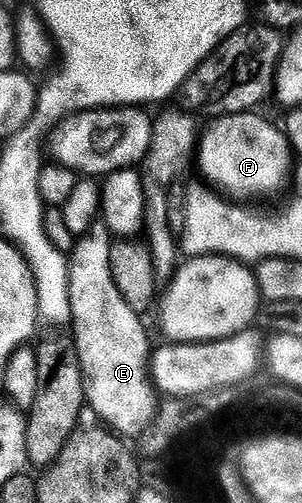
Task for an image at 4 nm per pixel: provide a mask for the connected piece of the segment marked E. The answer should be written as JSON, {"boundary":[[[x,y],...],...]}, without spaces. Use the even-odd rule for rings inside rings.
{"boundary":[[[97,223],[92,229],[77,240],[76,246],[68,257],[68,290],[70,291],[71,336],[77,357],[80,360],[80,371],[84,377],[84,396],[87,408],[93,409],[101,417],[103,424],[111,432],[121,438],[139,438],[153,426],[158,410],[158,390],[150,372],[150,348],[148,349],[148,333],[144,330],[141,314],[130,311],[126,299],[118,291],[114,283],[114,275],[110,271],[110,251],[114,237],[103,224]]]}

